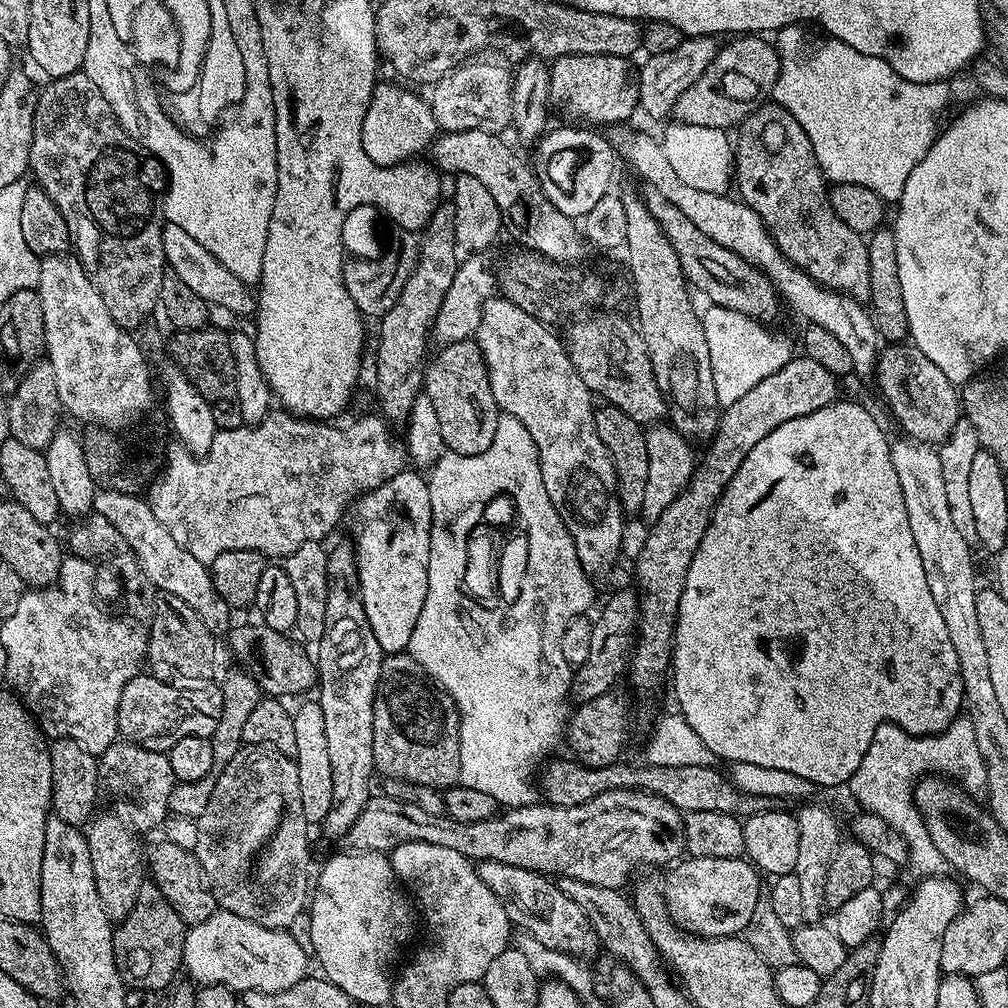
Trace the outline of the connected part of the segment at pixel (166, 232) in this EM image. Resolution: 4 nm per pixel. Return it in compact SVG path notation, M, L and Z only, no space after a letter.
M170 223L163 225L162 250L165 265L171 272L178 274L178 278L182 278L182 282L186 282L186 286L190 286L190 290L194 290L194 294L198 294L205 304L213 309L225 308L236 316L251 317L255 313L256 296L253 289L234 278L234 274L230 274L230 270L226 270L226 266L222 266L222 262L218 262L210 250L206 250L206 246L198 246L198 242L194 242L194 238L190 238L182 226Z

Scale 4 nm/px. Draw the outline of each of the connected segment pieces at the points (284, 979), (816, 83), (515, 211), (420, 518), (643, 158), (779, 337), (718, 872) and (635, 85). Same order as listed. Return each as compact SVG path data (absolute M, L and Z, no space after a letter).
M217 910L213 916L206 918L206 922L193 924L185 931L182 968L185 973L188 971L193 976L191 979L197 985L221 984L237 994L290 990L290 986L294 986L296 982L303 980L310 972L310 968L308 968L308 960L310 964L309 953L306 951L305 945L303 943L300 945L291 936L292 934L288 930L267 928L258 922L238 918L238 914Z
M791 24L785 28L779 28L774 33L776 53L780 59L780 73L776 79L776 84L772 88L771 99L775 103L781 104L790 114L794 114L794 118L798 118L798 126L802 126L802 130L806 130L806 138L810 138L810 146L814 146L817 164L819 164L820 169L824 171L825 177L832 184L866 186L866 190L874 190L886 202L900 201L902 190L906 186L906 178L910 178L910 173L914 170L914 166L918 166L918 162L922 162L922 158L926 158L930 146L937 138L938 127L936 128L936 123L939 122L940 115L943 114L944 107L948 104L949 85L944 82L939 84L910 82L906 78L899 76L886 62L882 62L882 58L858 54L858 50L846 46L841 40L825 39L825 44L818 45L812 53L808 53L804 49L804 32L802 29L803 27L800 24Z
M486 130L444 132L437 135L430 145L431 163L441 173L463 174L478 178L486 190L498 202L500 218L505 233L517 240L521 249L555 264L575 265L580 262L586 249L586 241L573 217L562 214L558 206L546 198L536 169L528 164L504 141L503 135Z
M405 470L399 472L394 478L390 478L390 482L386 482L382 486L378 486L373 492L365 492L363 496L359 497L354 504L354 512L356 508L356 540L354 539L354 547L356 549L356 573L358 574L359 594L364 603L364 609L366 610L366 622L370 622L370 630L374 630L374 638L378 638L378 646L382 646L382 650L386 654L400 654L407 649L410 642L410 634L414 634L414 626L418 626L418 614L422 614L422 602L426 602L426 586L428 585L428 567L430 566L430 530L432 529L432 507L430 506L430 490L428 489L427 479L423 475L417 474L415 471Z
M616 130L613 131L616 133L611 133L612 147L616 149L617 157L623 163L625 160L645 180L643 183L647 187L658 190L658 194L663 194L669 202L674 202L674 206L678 206L678 210L682 210L682 214L686 214L686 218L690 218L690 222L694 222L694 226L698 226L698 230L702 230L702 234L706 234L706 238L714 238L714 242L718 242L718 246L726 246L726 250L734 250L734 254L738 254L738 258L746 258L746 262L750 262L755 268L766 273L776 291L780 293L781 301L787 307L789 304L804 319L804 322L822 326L822 330L830 330L830 334L834 334L834 338L838 338L838 342L842 342L842 346L846 346L846 351L850 354L852 372L855 375L871 377L875 373L876 360L880 356L882 341L879 332L876 331L876 323L872 321L871 311L861 301L848 295L847 292L836 292L832 288L823 288L817 280L810 278L801 268L791 264L782 254L782 250L778 250L772 232L765 226L762 218L758 218L758 214L754 214L754 210L750 210L750 206L746 206L743 200L739 198L731 200L731 195L728 194L694 190L694 186L686 186L686 182L682 182L682 178L678 178L678 170L674 170L674 166L670 166L663 143L657 137L655 140L648 132L620 131L624 130Z
M712 304L703 309L702 319L706 330L706 343L710 345L710 370L714 374L714 390L718 390L720 408L730 407L750 386L758 386L762 378L782 370L794 355L792 340L780 332L771 332L767 323L755 320L753 316L738 314L738 310L726 310Z
M688 856L673 863L665 872L668 873L664 876L662 891L668 907L668 917L685 932L690 932L694 936L740 936L746 922L750 922L750 917L754 914L754 906L762 899L761 873L751 860L740 856L730 858Z
M563 56L562 58L551 61L550 98L552 99L552 104L555 105L555 107L560 107L561 110L572 119L569 120L572 122L583 122L588 126L604 126L600 124L616 124L612 126L623 125L620 123L622 123L623 120L630 119L640 108L640 77L638 75L637 65L635 63L632 65L632 63L633 61L627 56Z

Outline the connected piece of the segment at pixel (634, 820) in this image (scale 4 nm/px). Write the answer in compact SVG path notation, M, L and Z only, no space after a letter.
M633 788L598 794L598 798L582 802L582 806L559 808L547 802L537 802L524 808L510 808L489 820L469 824L454 822L454 818L446 814L428 814L416 804L407 804L385 794L374 794L366 802L362 814L358 814L354 826L350 826L346 837L347 847L358 852L391 854L406 842L430 842L430 846L446 846L446 850L458 850L458 854L473 862L506 862L506 866L522 866L531 872L542 872L549 878L565 876L578 878L578 882L590 882L590 886L623 889L624 883L639 868L648 868L651 864L668 866L681 859L685 851L684 816L670 802L666 802L666 798Z

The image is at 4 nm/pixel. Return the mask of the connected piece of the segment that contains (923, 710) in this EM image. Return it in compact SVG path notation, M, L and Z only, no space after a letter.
M838 398L830 406L822 406L822 410L814 410L814 414L806 414L802 418L794 418L790 422L782 422L778 430L770 430L762 442L750 450L750 454L738 466L738 474L734 474L726 490L720 495L720 501L712 512L712 520L708 523L706 534L690 562L690 570L686 574L686 586L682 590L682 602L676 615L676 634L672 645L672 663L670 665L670 684L676 691L676 704L679 715L690 722L694 734L702 738L702 742L721 761L728 760L732 764L750 762L750 766L770 766L770 770L787 770L789 774L798 774L798 778L806 778L806 782L814 782L816 786L840 788L847 785L848 779L858 770L858 762L862 762L862 754L866 754L866 746L870 746L870 738L874 738L874 730L883 724L896 724L915 736L933 736L952 725L953 720L961 715L964 703L964 687L962 674L958 666L958 654L954 654L954 646L950 643L950 634L946 631L946 621L934 602L934 594L930 594L930 585L926 582L926 570L922 570L922 558L918 554L918 545L914 543L914 533L910 531L910 522L906 518L906 502L902 502L902 486L898 486L898 470L894 470L890 436L880 429L880 424L860 404L852 400Z

